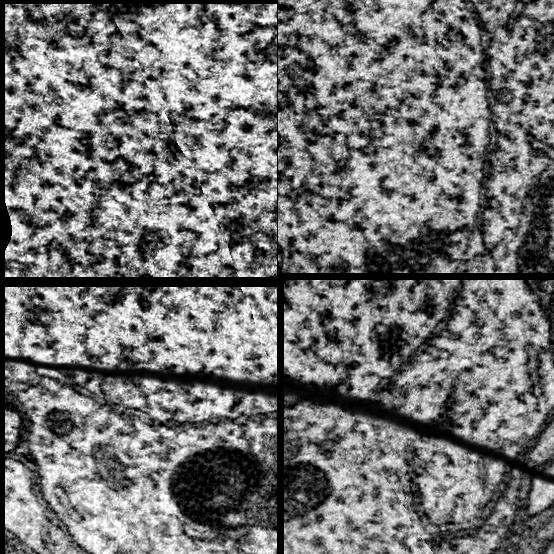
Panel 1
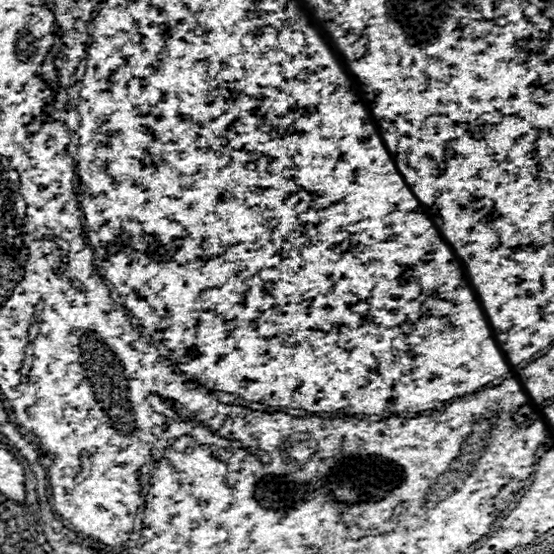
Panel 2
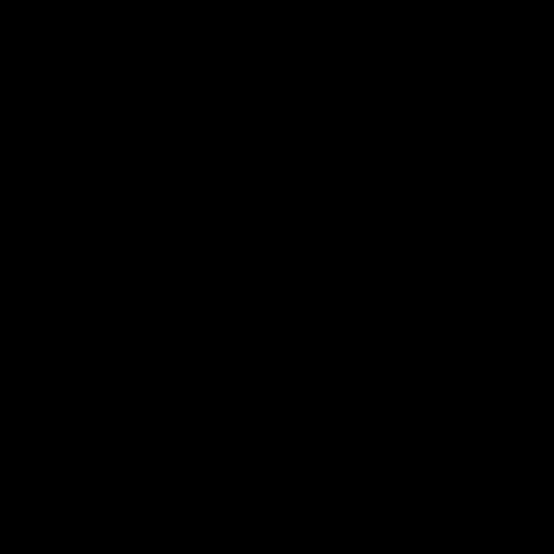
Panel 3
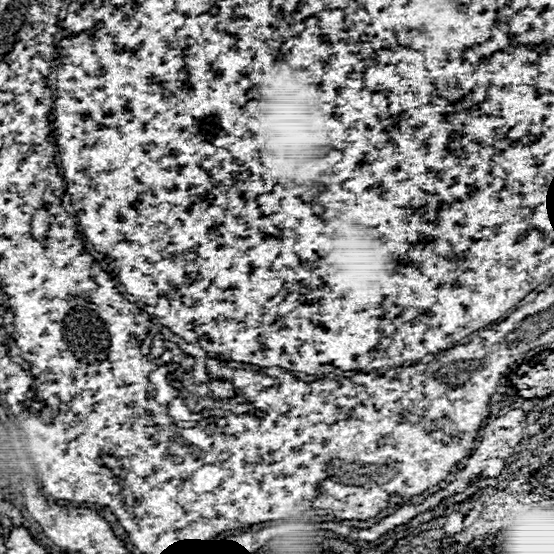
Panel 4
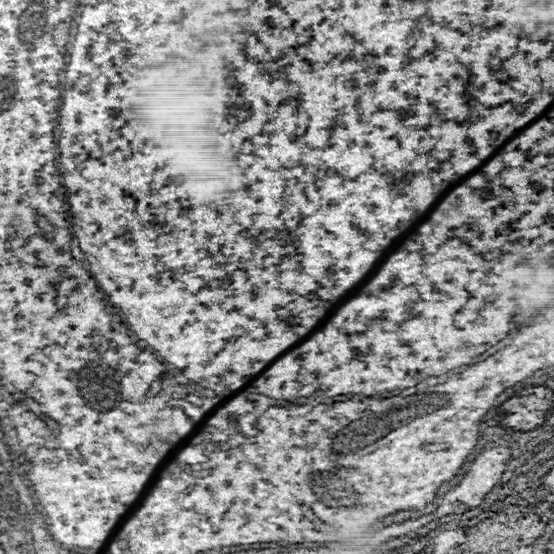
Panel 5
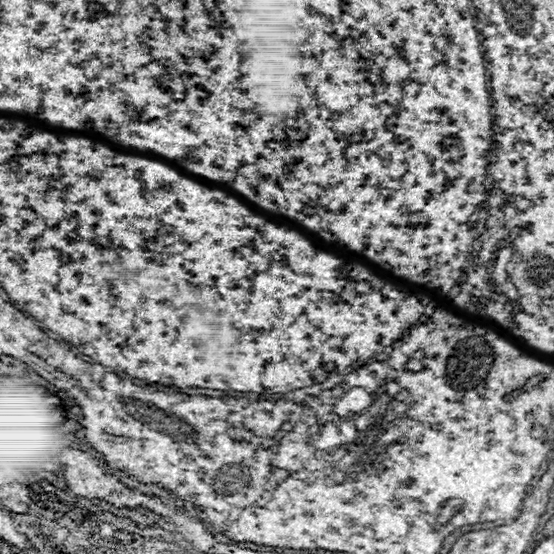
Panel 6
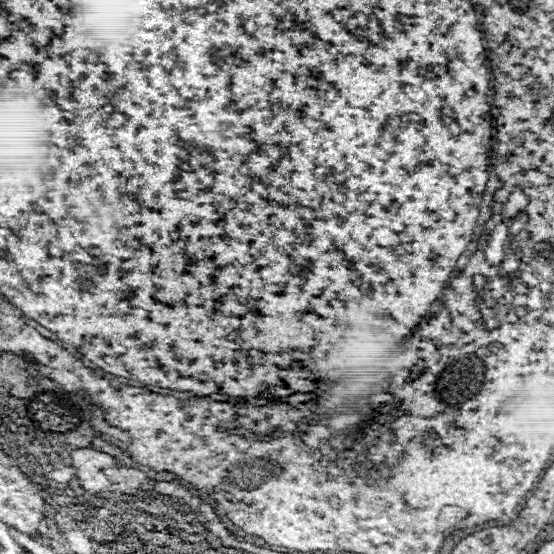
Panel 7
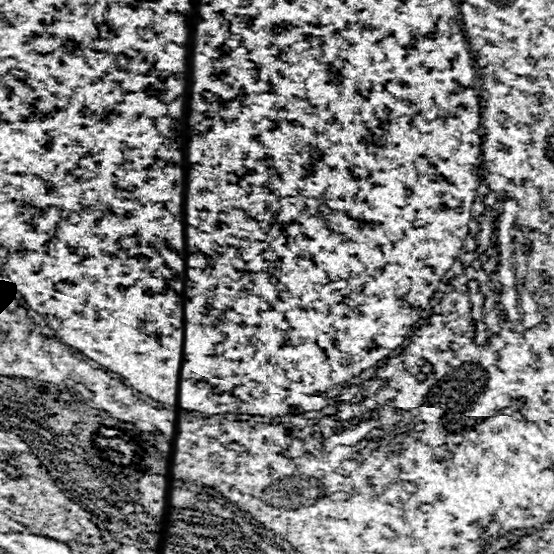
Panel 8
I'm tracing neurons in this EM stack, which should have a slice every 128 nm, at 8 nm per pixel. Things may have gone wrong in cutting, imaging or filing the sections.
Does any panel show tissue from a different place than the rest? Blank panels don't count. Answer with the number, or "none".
none

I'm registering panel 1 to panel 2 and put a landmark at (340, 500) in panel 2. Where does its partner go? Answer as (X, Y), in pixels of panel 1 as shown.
(237, 508)

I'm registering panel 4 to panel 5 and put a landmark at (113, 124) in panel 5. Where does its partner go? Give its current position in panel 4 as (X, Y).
(107, 80)

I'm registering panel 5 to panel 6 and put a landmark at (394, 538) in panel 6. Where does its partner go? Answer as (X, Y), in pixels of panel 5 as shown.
(148, 530)

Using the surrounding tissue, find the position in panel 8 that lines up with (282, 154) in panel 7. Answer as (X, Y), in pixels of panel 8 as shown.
(270, 172)

